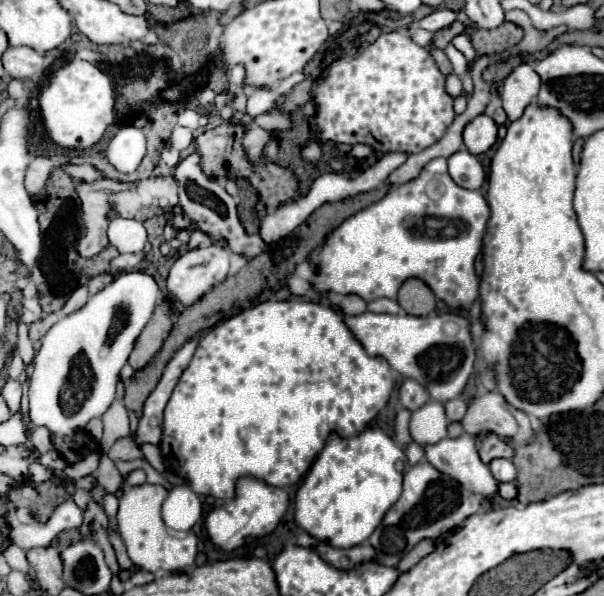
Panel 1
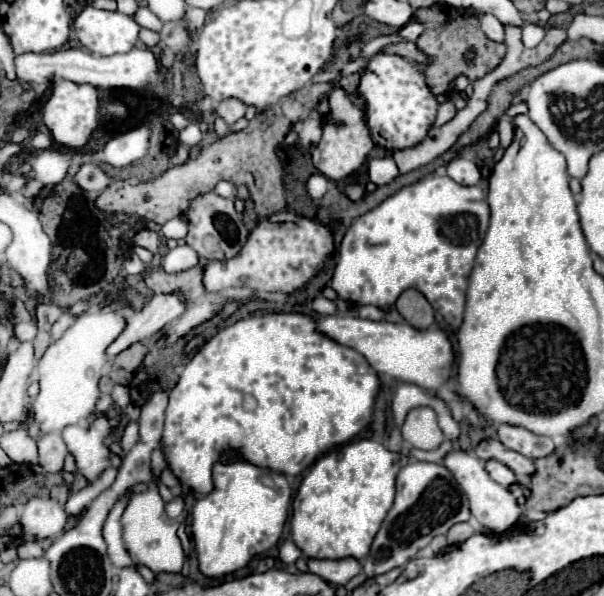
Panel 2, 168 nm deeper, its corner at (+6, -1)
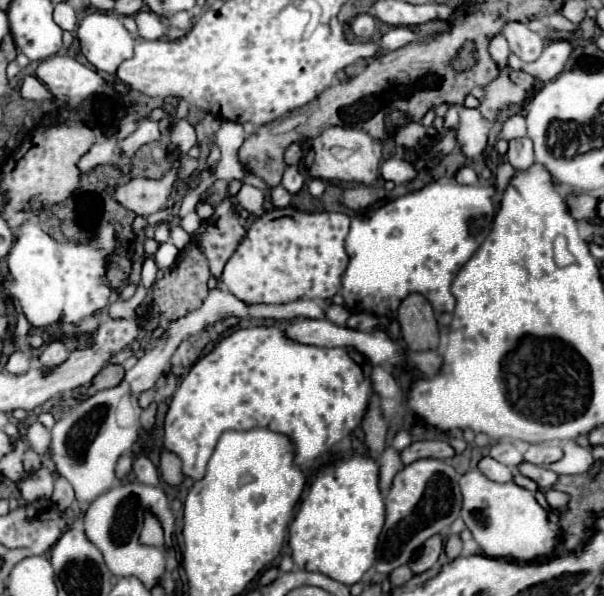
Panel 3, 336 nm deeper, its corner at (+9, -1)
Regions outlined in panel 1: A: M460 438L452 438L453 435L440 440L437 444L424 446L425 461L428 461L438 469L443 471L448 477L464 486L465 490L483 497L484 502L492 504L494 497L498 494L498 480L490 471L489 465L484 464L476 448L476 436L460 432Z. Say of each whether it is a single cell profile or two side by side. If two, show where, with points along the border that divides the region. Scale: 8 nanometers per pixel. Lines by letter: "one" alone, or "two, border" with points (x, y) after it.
A: one

